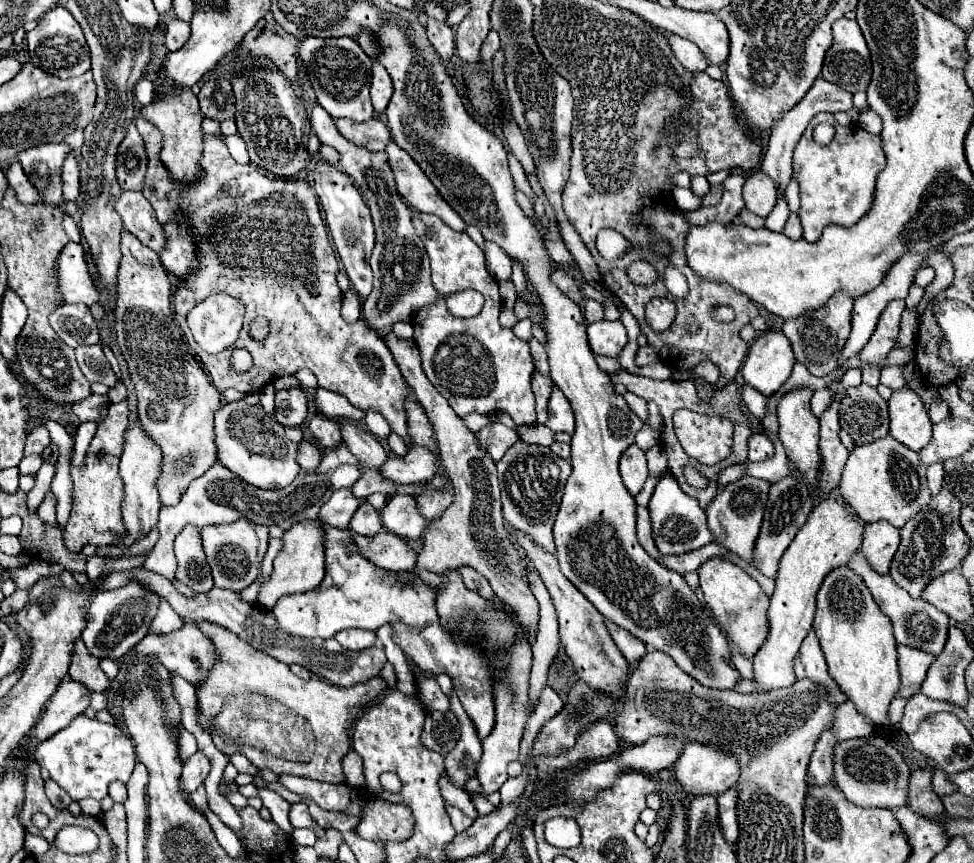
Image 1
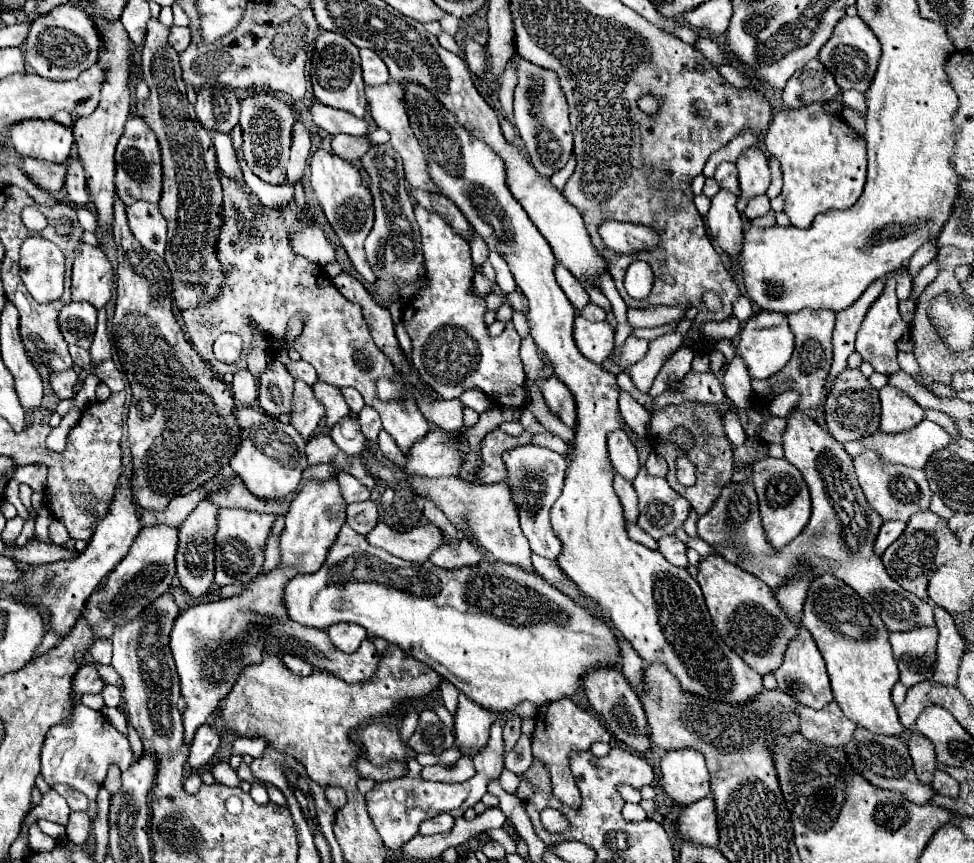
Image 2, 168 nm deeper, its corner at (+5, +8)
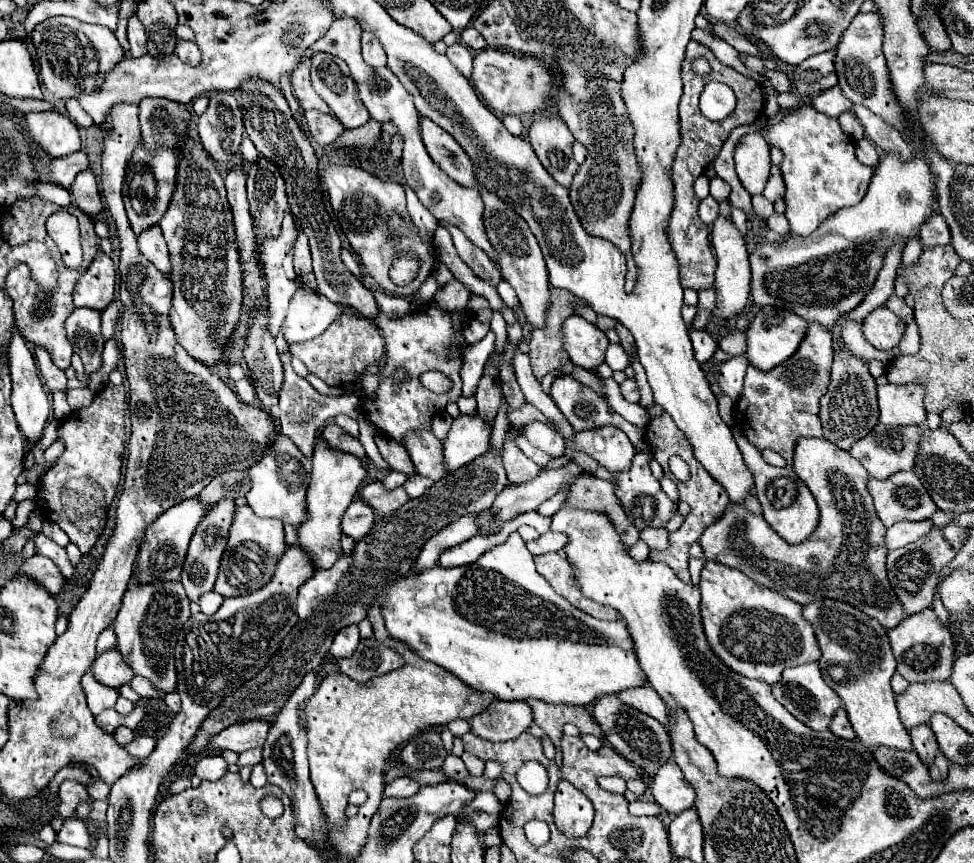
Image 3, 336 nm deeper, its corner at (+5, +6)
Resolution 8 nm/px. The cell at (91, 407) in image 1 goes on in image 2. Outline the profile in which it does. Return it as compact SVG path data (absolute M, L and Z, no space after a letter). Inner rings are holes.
M68 370L68 372L50 372L50 382L52 382L52 388L54 392L58 394L58 398L72 398L76 392L74 392L74 386L78 382L78 374L74 370Z

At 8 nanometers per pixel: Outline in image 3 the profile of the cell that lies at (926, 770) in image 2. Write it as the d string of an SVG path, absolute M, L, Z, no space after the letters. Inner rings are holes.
M920 724L920 726L916 726L916 728L910 730L910 738L912 738L914 750L920 756L920 760L926 766L930 766L934 762L936 754L940 752L938 742L936 742L936 736L932 734L932 728L928 724Z

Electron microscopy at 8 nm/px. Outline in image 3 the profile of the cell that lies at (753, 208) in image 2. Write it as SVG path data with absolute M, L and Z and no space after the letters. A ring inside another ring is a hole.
M752 196L752 206L754 206L754 212L764 220L768 220L774 214L774 204L768 202L764 196Z

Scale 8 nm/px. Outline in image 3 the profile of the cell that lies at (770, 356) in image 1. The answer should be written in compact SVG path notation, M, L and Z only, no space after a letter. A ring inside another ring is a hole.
M774 306L760 308L760 312L756 314L756 318L748 328L748 350L746 350L748 362L758 370L764 370L764 372L772 370L774 366L778 366L780 362L788 360L794 354L794 350L804 340L806 328L808 328L808 322L798 314L792 314L790 310L782 310Z

